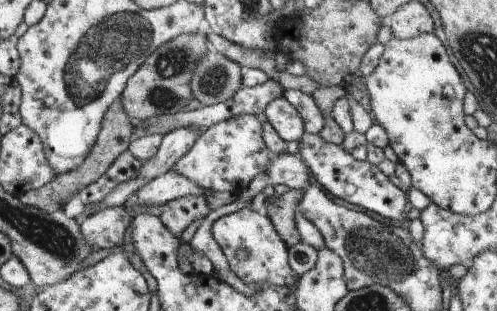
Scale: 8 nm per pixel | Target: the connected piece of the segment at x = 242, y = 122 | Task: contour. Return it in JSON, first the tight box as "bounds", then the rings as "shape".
{"bounds":[172,114,273,194],"shape":[[[248,114],[234,116],[232,119],[205,128],[195,146],[172,168],[172,171],[185,175],[208,193],[227,191],[238,194],[258,174],[267,170],[273,158],[273,154],[263,138],[263,126],[264,122],[258,118],[258,115]]]}

